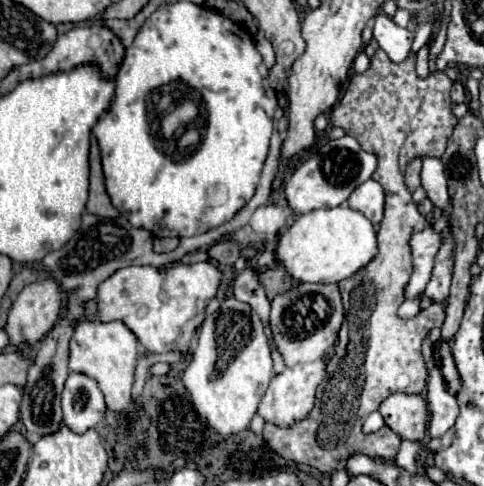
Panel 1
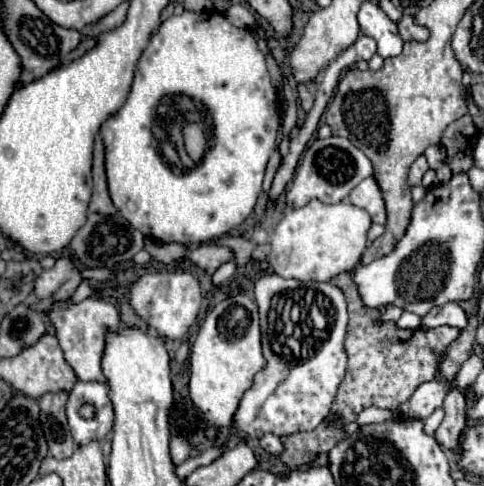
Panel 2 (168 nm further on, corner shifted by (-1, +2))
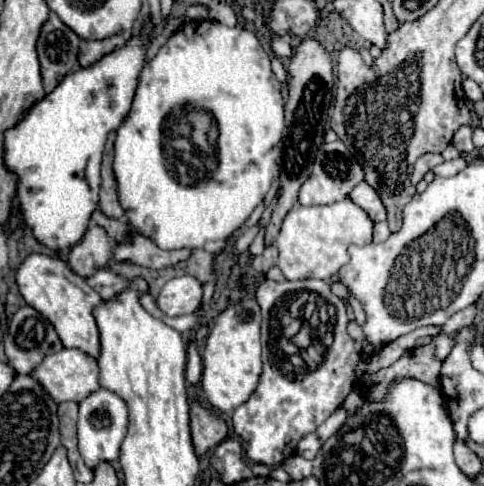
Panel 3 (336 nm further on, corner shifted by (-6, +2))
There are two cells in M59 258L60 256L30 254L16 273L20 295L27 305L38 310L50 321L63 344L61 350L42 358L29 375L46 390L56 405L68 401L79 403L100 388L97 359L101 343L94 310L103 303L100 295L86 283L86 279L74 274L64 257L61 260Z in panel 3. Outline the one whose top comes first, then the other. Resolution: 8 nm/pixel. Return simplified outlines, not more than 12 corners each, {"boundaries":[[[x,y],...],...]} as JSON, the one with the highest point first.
{"boundaries":[[[30,254],[16,273],[27,305],[63,348],[98,359],[102,298],[64,257]],[[48,354],[29,376],[56,405],[100,388],[97,359]]]}

